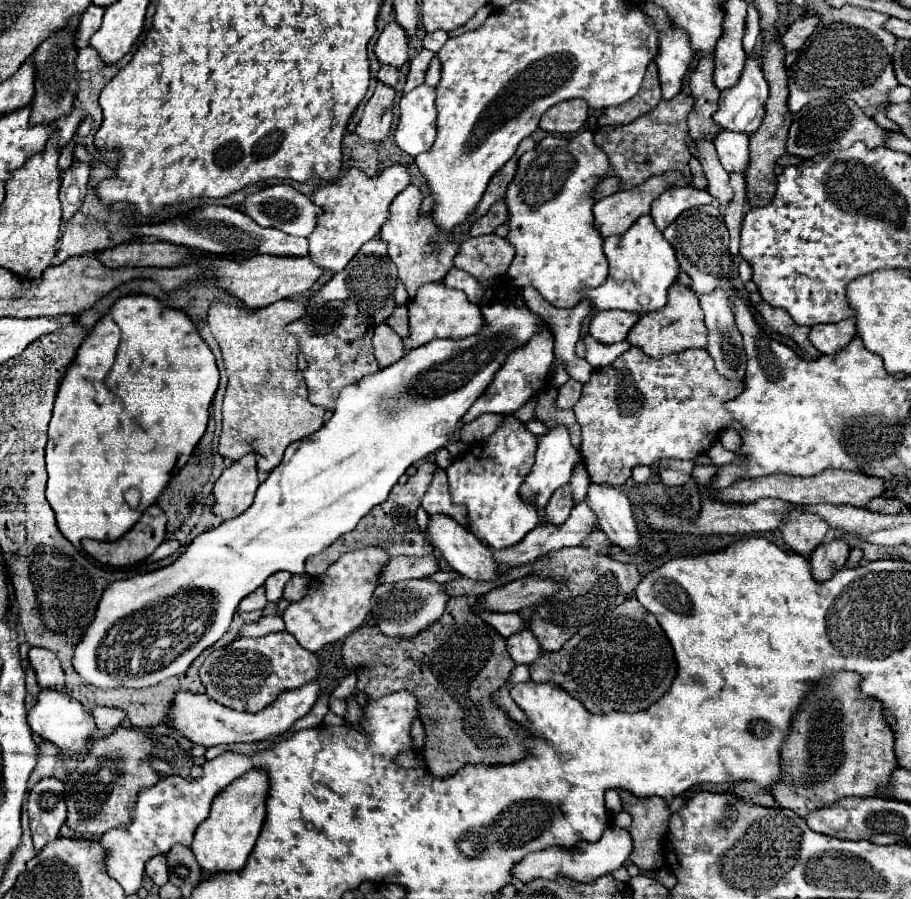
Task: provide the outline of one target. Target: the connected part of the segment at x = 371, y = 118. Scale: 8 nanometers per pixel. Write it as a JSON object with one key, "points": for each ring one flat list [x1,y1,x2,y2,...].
{"points":[[376,81,376,91,364,107,364,115,356,127,356,133,362,139,382,141,392,127,394,119,392,105,394,105,394,89,384,85,382,81]]}

